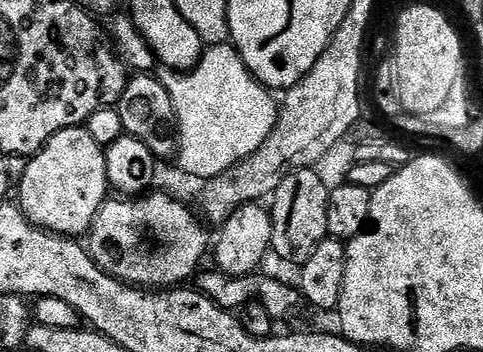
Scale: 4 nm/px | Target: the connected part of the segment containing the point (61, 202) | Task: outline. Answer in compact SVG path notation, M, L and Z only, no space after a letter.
M86 127L66 128L53 134L53 138L49 138L41 151L30 157L26 164L23 181L17 184L17 203L27 221L58 236L86 237L100 206L109 196L104 145L93 142Z

